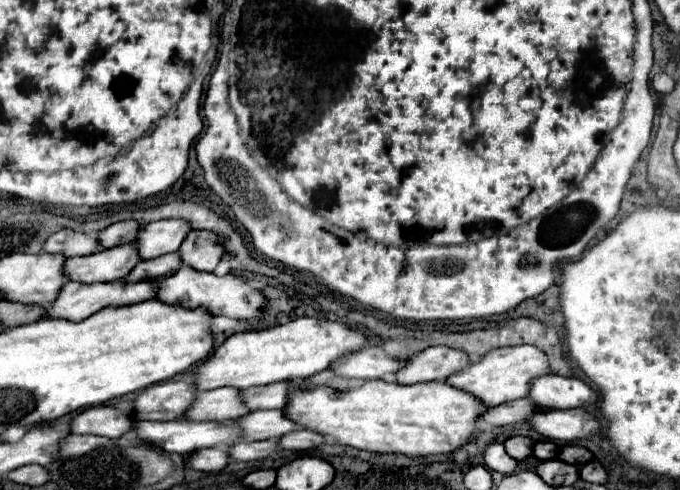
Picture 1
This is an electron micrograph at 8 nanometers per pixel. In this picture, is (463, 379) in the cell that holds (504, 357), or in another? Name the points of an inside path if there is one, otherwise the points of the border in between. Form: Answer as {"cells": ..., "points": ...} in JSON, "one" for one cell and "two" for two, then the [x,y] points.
{"cells":"one","points":[[483,369]]}

